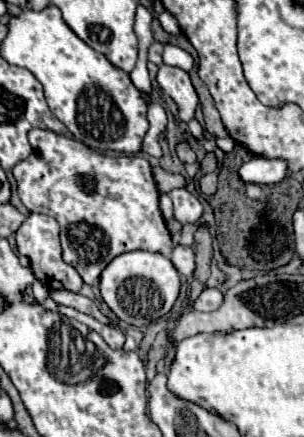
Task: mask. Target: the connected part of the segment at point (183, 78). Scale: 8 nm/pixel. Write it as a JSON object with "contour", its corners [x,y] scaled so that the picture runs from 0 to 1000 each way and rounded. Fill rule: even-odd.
{"contour":[[[536,146],[516,165],[516,188],[523,188],[530,206],[576,229],[592,275],[625,279],[638,270],[655,224],[635,206],[622,169],[595,156],[569,156],[569,151]]]}

